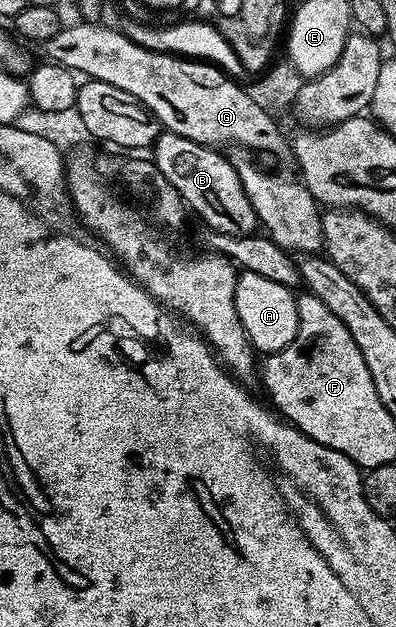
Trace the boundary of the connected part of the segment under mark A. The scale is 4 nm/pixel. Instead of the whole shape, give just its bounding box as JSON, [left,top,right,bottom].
[235,270,299,355]

